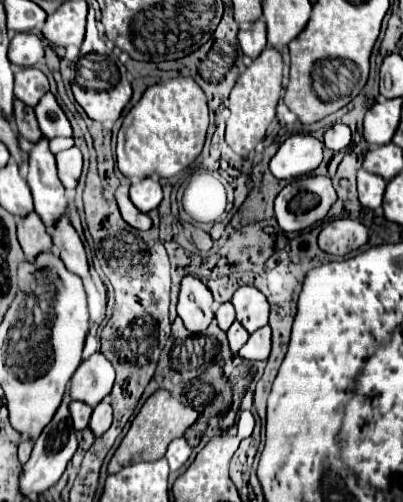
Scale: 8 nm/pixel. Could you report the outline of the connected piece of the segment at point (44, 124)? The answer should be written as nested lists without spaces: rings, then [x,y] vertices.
[[[45,93],[45,97],[41,97],[41,101],[35,107],[35,115],[37,115],[39,127],[47,135],[47,139],[73,137],[71,123],[67,119],[67,115],[63,113],[63,109],[59,107],[53,93]]]

